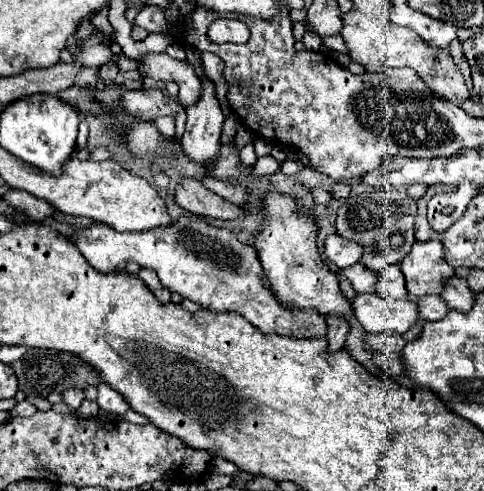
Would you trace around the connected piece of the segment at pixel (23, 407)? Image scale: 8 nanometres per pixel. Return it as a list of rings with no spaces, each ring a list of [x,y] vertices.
[[[24,400],[24,402],[18,402],[18,404],[10,410],[10,416],[34,416],[36,412],[38,412],[38,408],[36,408],[32,402]]]

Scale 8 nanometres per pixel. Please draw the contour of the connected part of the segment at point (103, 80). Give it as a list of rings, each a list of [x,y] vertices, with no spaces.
[[[104,64],[100,66],[100,76],[98,76],[98,88],[104,90],[108,82],[112,82],[116,78],[116,74],[120,72],[120,68],[116,64]]]

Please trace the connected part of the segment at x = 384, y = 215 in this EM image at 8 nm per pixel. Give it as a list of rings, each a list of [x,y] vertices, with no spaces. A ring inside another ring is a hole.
[[[360,184],[360,194],[346,198],[344,204],[338,208],[336,234],[340,234],[346,240],[360,244],[362,250],[364,250],[360,264],[364,264],[374,274],[380,274],[388,264],[398,264],[412,248],[412,244],[414,244],[414,218],[416,218],[416,212],[418,212],[416,202],[418,200],[410,198],[406,192],[386,192],[386,190],[380,190],[380,188],[366,188],[364,184]]]

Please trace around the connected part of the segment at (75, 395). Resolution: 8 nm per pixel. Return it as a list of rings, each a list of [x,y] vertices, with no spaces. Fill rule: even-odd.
[[[72,388],[72,390],[68,390],[68,392],[64,392],[62,394],[64,396],[64,404],[68,404],[70,408],[80,408],[80,404],[84,402],[84,390],[80,390],[80,388]]]

